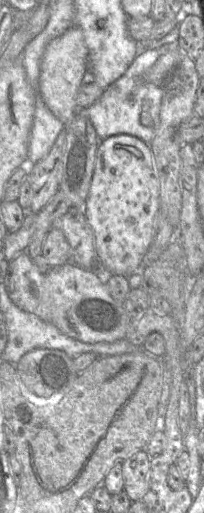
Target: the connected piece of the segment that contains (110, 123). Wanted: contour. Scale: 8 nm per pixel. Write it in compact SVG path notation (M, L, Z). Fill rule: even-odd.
M173 42L157 49L149 49L141 52L136 56L127 71L104 90L102 96L95 104L87 109L79 109L77 114L85 115L90 119L100 140L114 135L128 134L150 144L160 125L163 89L161 86L152 83L141 83L140 80L143 74L150 69L162 55L178 48L178 42ZM146 101L151 102L149 113L152 125L150 126L143 125L140 120L143 105Z

